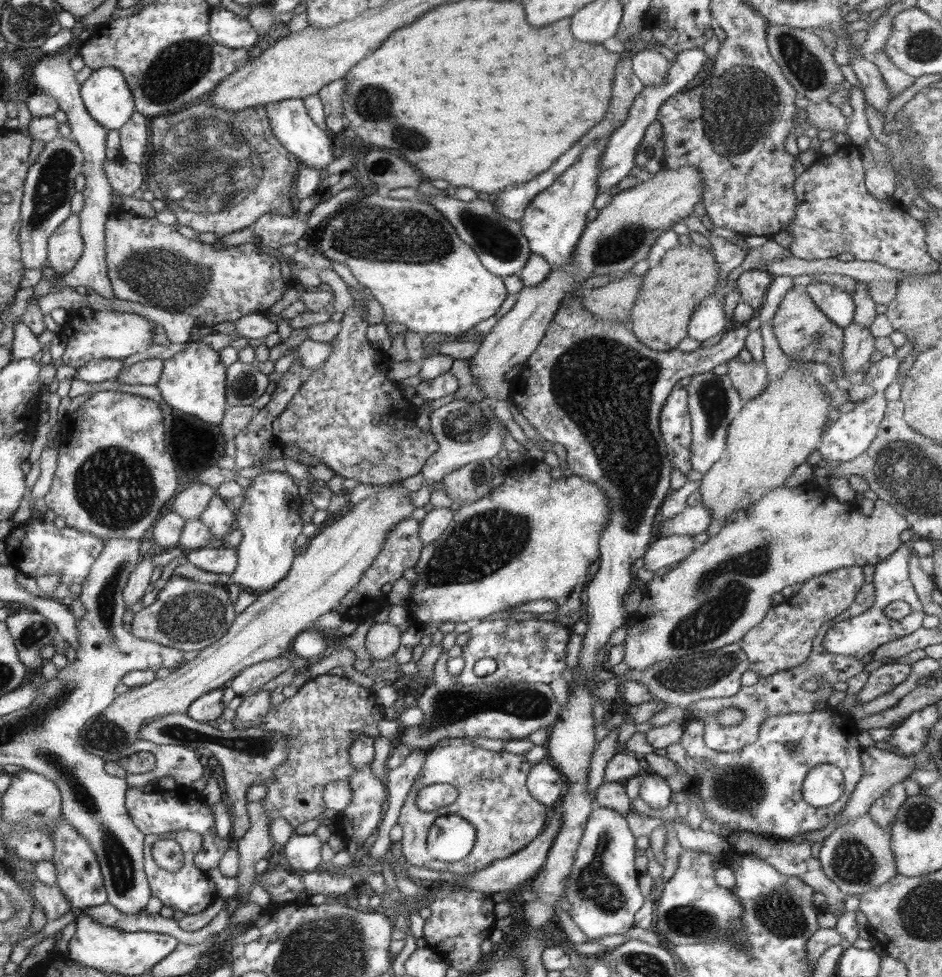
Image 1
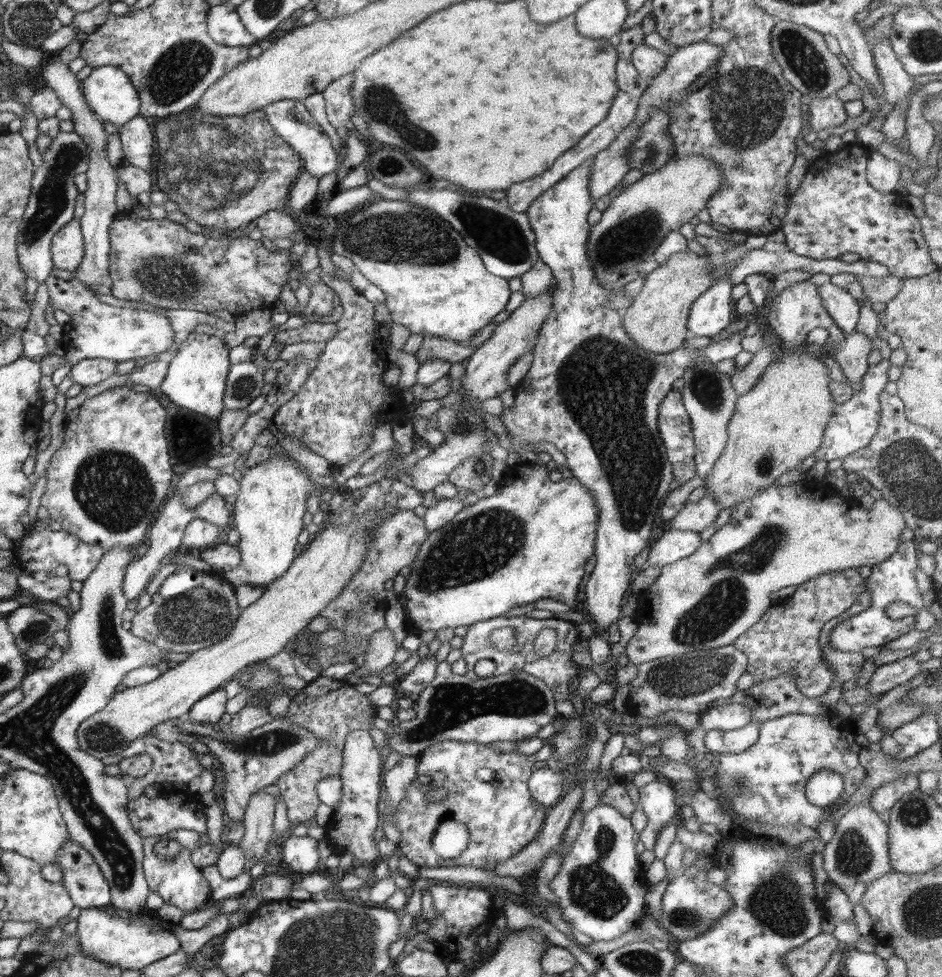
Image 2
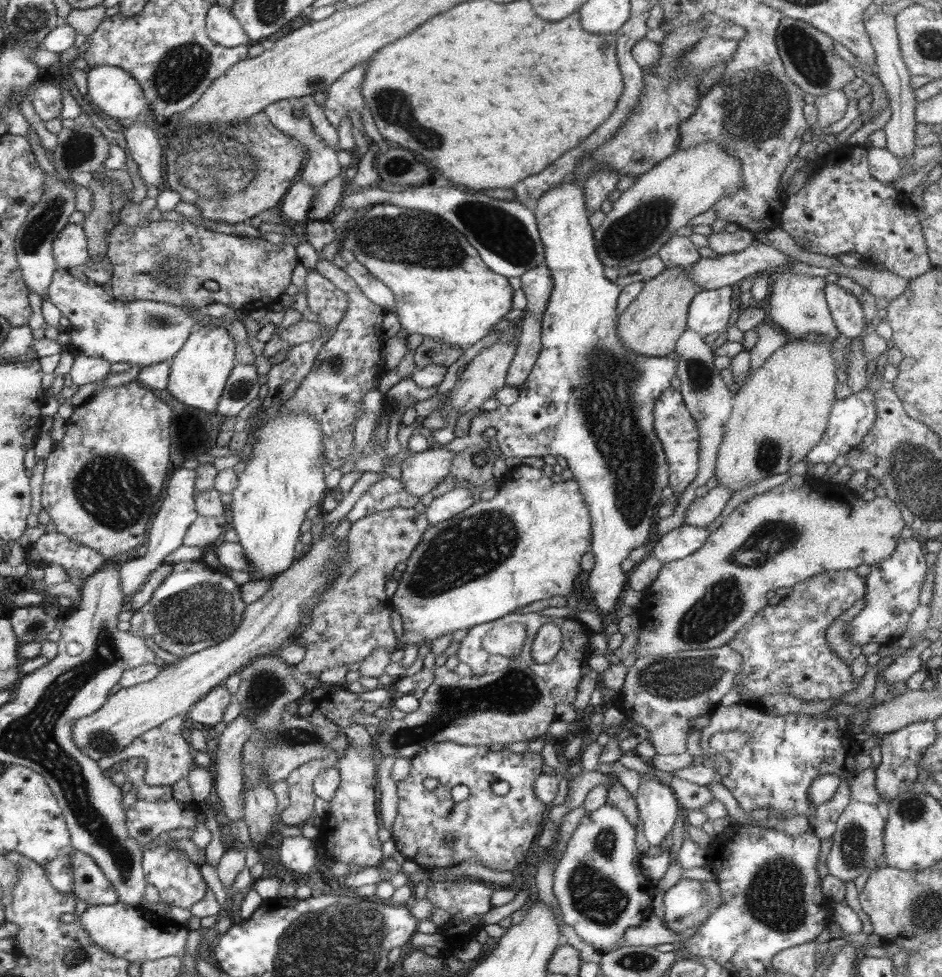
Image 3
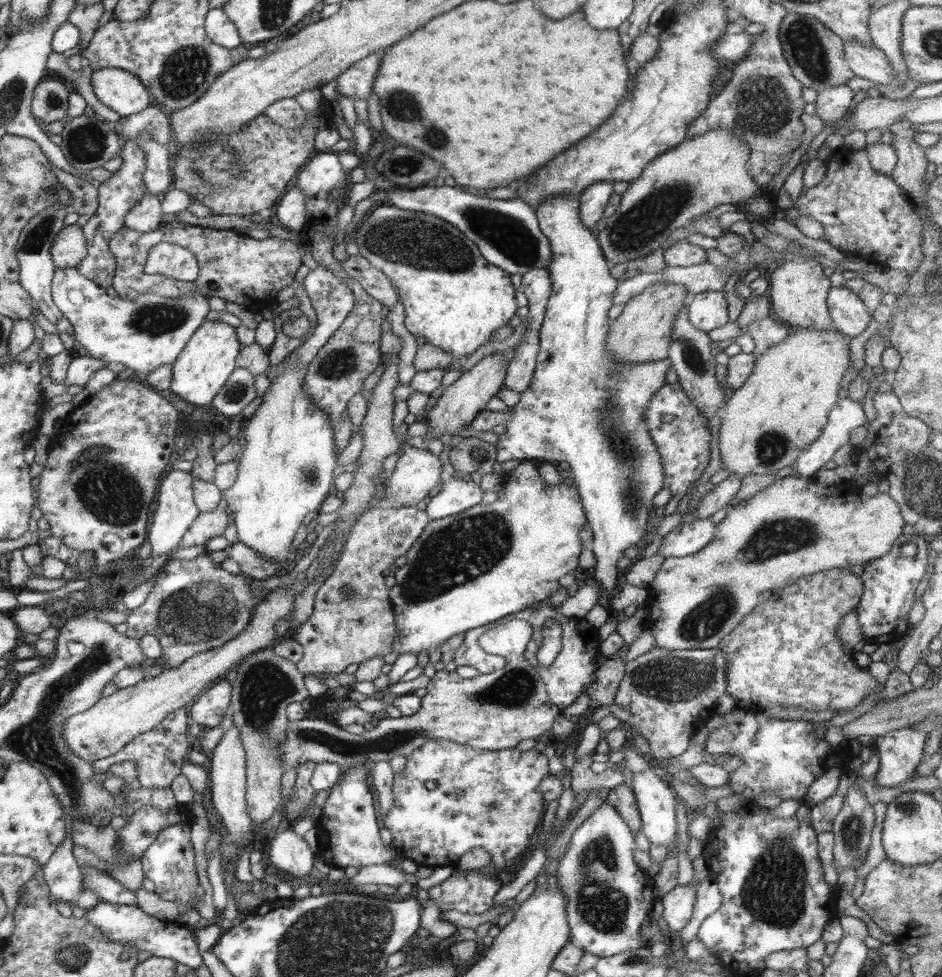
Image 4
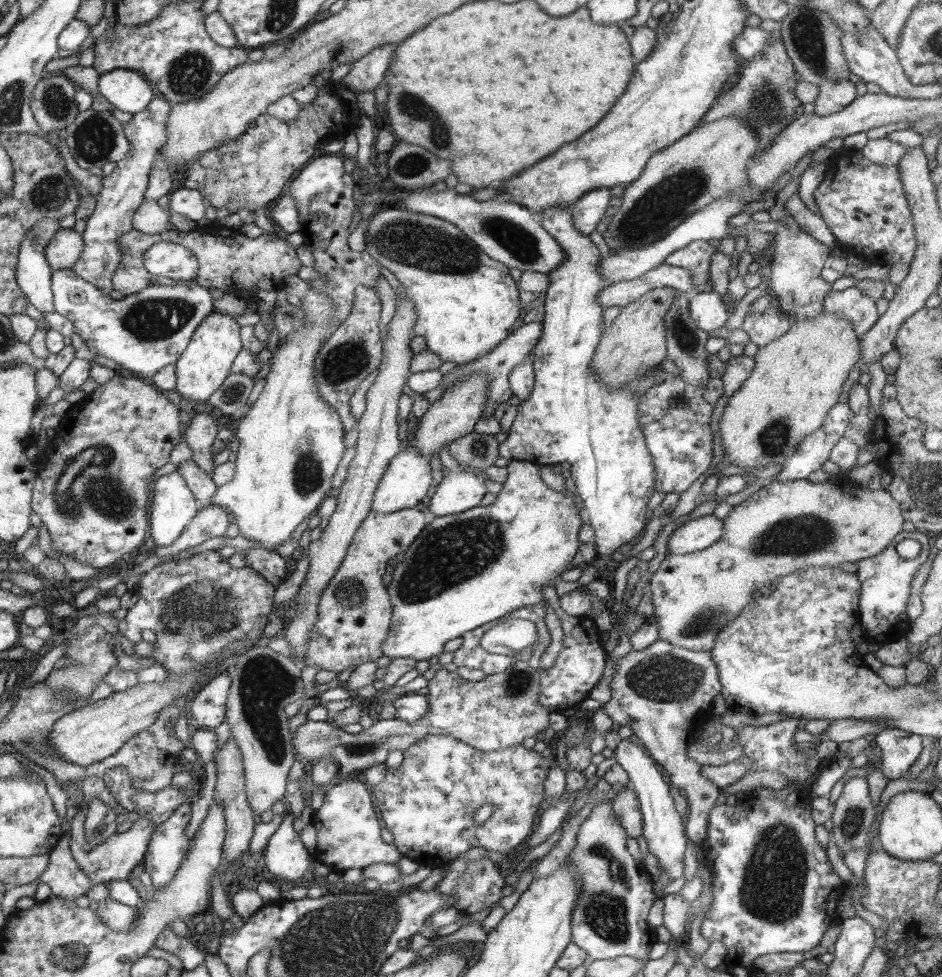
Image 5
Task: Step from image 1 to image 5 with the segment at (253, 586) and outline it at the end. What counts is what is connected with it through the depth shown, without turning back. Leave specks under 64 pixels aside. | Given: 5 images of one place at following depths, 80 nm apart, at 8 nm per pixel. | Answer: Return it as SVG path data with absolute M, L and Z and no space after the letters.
M311 286L307 292L307 295L304 295L304 298L301 298L301 301L302 306L300 309L305 314L305 323L296 332L284 335L286 344L282 345L278 350L272 353L272 358L270 358L271 369L268 375L266 375L264 378L266 379L266 385L264 385L261 395L258 397L255 403L252 404L252 407L247 414L235 422L236 433L234 434L234 441L239 445L239 449L236 452L236 460L234 460L236 472L234 478L228 484L217 487L216 494L213 498L214 505L223 506L232 515L236 526L239 526L240 536L253 540L256 542L256 544L260 544L259 546L264 547L268 551L274 551L274 548L276 548L279 544L282 544L282 542L290 541L292 534L294 534L294 530L298 528L298 525L304 520L304 518L311 516L313 512L316 512L316 510L318 510L320 507L320 504L327 498L328 495L330 495L330 491L332 490L330 485L332 476L334 476L334 473L336 470L338 470L340 459L347 449L345 444L346 432L344 432L340 417L338 416L338 413L329 405L329 403L322 400L313 377L314 360L316 360L316 356L318 356L318 352L320 352L319 348L322 348L321 344L325 342L332 332L334 332L334 329L330 328L331 320L333 319L333 314L335 313L335 308L333 308L333 304L331 304L331 300L329 299L329 296L325 294L325 292L321 292L321 290L314 290L311 288Z

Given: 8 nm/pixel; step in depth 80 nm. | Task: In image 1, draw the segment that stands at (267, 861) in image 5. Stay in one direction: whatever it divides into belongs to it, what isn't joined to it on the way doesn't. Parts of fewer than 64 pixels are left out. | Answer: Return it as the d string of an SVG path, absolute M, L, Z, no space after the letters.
M292 834L290 840L284 846L284 854L288 862L291 864L290 868L295 868L298 870L306 870L306 872L312 872L316 870L317 866L320 866L323 862L323 844L322 840L312 834Z

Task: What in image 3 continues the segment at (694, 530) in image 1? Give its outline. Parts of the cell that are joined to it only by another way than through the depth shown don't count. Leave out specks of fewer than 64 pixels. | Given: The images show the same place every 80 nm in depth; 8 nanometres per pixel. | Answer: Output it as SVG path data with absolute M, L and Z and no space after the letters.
M717 486L708 491L700 498L696 497L689 505L685 512L683 524L688 526L707 527L714 522L726 502L732 497L732 492L725 486Z

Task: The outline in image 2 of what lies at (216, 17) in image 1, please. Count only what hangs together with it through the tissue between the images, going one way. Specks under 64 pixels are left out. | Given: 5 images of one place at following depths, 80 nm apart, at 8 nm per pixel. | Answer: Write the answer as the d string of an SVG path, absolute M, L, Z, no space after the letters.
M225 4L211 6L208 16L209 35L227 47L252 47L257 38L248 32L239 14Z

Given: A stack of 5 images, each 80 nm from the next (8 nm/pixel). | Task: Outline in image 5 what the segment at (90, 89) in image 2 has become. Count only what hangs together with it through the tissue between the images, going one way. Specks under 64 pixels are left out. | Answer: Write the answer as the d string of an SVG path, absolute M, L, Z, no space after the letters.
M124 68L100 75L98 90L114 109L132 115L146 111L158 96L146 77Z

